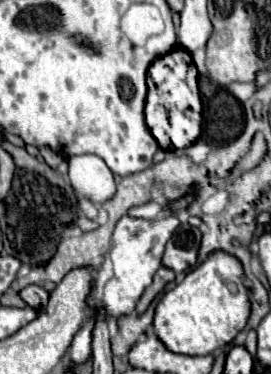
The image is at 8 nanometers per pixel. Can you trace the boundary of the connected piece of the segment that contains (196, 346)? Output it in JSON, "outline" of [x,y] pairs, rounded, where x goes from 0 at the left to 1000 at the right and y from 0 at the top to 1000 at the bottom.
{"outline":[[[775,676],[775,687],[694,725],[679,751],[620,778],[568,842],[568,880],[598,917],[672,949],[775,949],[797,933],[841,922],[900,874],[923,848],[915,773],[900,767],[900,719],[849,676]]]}

